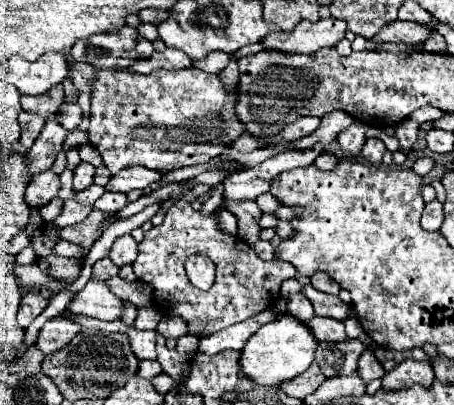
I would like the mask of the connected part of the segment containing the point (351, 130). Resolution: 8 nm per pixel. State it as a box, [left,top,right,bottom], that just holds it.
[338,120,366,156]

